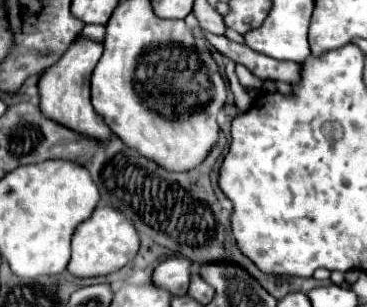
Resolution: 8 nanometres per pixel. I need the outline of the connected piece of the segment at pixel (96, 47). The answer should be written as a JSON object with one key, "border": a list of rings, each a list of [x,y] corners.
{"border":[[[77,40],[69,46],[69,50],[55,62],[55,66],[47,68],[45,74],[39,80],[39,106],[45,118],[51,118],[53,122],[59,122],[61,126],[67,126],[69,130],[75,130],[77,134],[87,134],[87,138],[95,138],[95,142],[107,142],[111,138],[109,126],[93,112],[91,98],[89,98],[89,80],[93,74],[93,68],[97,66],[101,58],[103,46],[91,40]]]}

